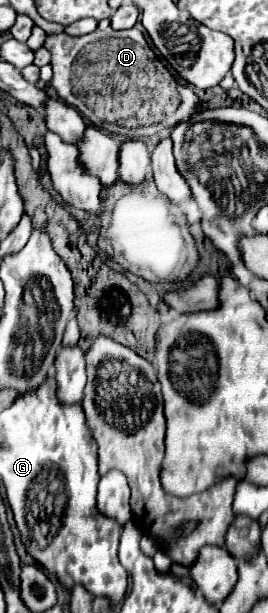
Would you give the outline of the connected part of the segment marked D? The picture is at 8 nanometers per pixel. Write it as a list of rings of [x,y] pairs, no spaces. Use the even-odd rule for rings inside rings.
[[[95,29],[83,37],[65,33],[47,35],[43,47],[51,51],[53,63],[53,79],[49,85],[65,103],[87,117],[91,125],[111,135],[125,139],[151,137],[203,109],[203,99],[187,85],[175,81],[169,69],[151,57],[155,53],[139,29]],[[143,105],[149,109],[139,115],[139,107]]]

